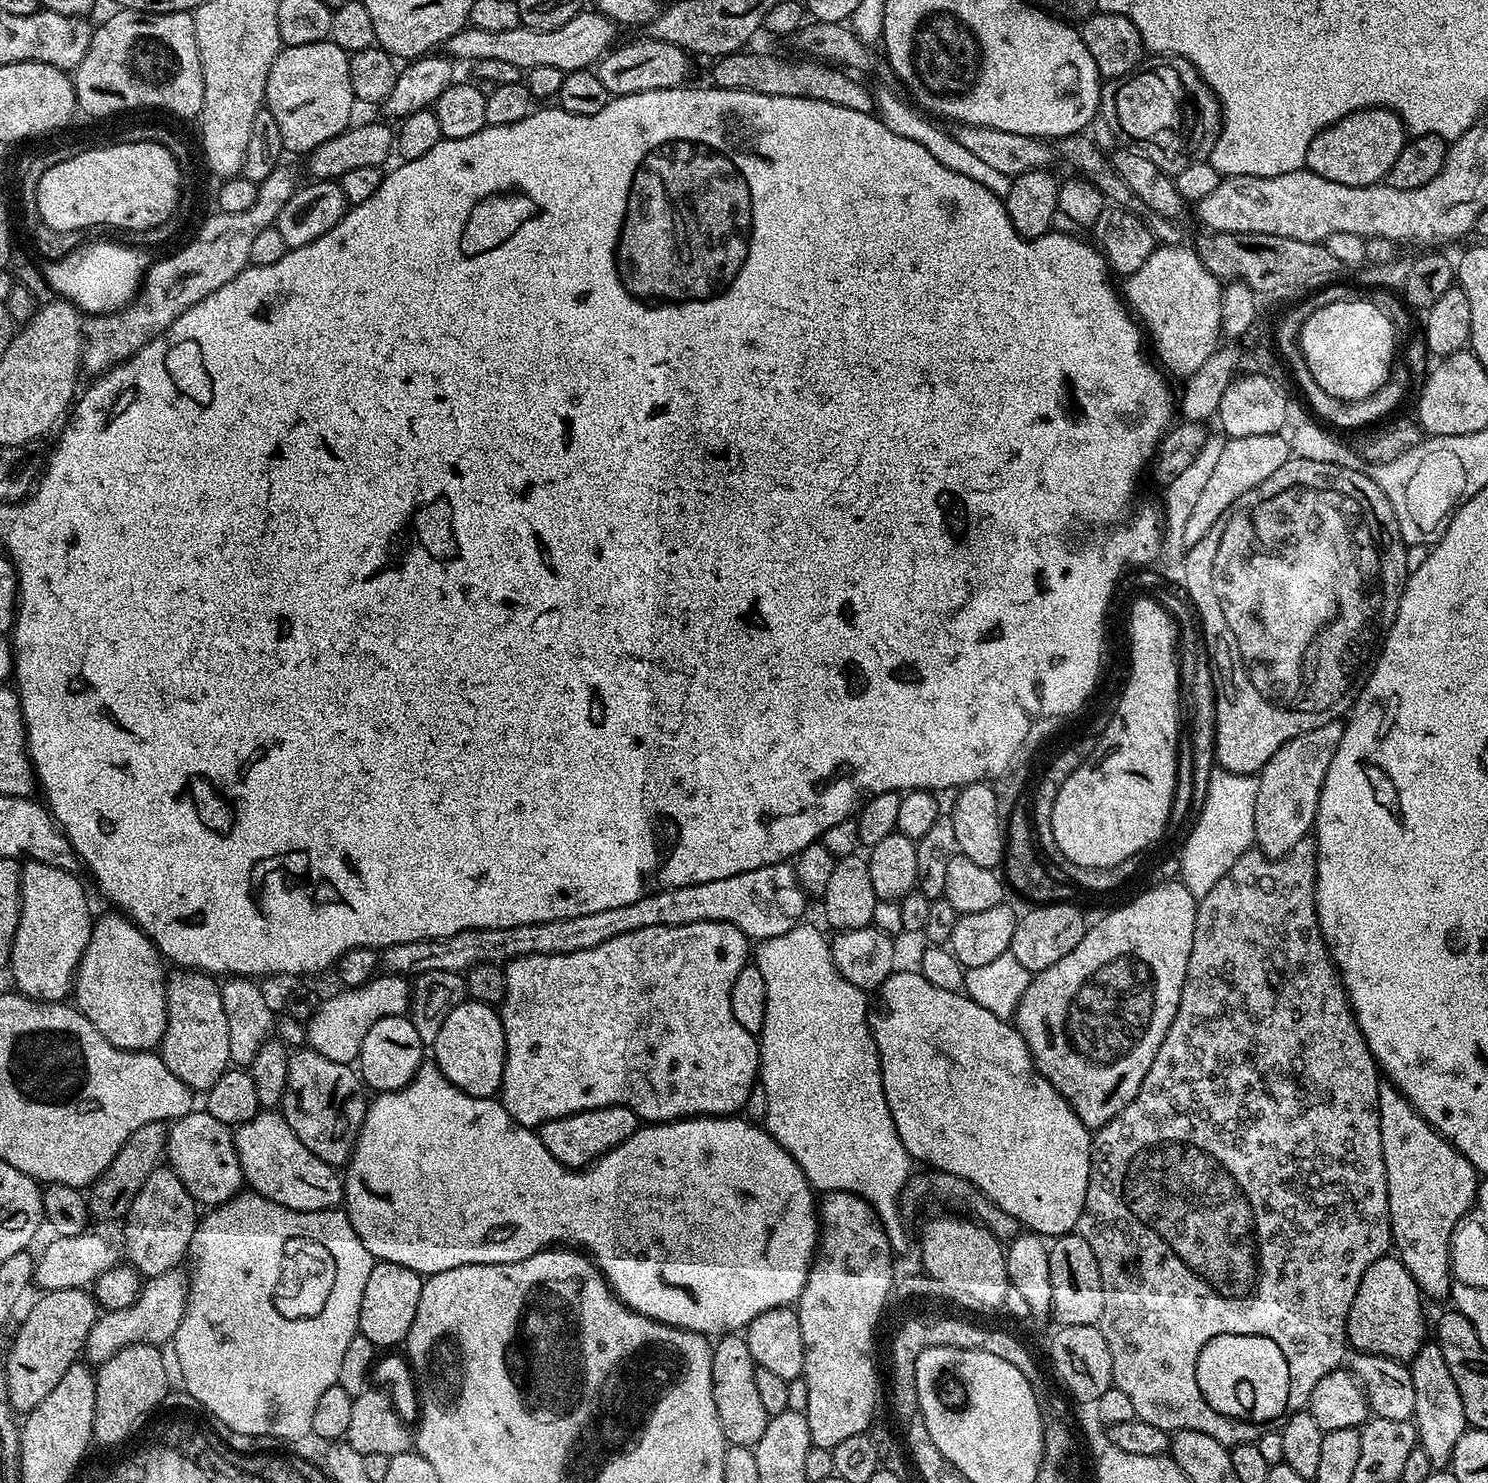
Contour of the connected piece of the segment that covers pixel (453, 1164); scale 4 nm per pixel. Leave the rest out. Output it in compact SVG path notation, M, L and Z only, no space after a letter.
M432 1062L421 1064L420 1069L416 1072L416 1077L405 1088L399 1088L397 1092L381 1092L375 1098L377 1100L373 1099L369 1103L368 1111L364 1113L360 1135L356 1137L356 1146L352 1158L346 1165L348 1173L344 1172L342 1176L342 1204L354 1226L354 1230L362 1238L362 1242L377 1261L385 1260L386 1262L394 1262L398 1266L406 1266L427 1278L442 1270L454 1270L454 1266L518 1262L530 1258L536 1252L543 1252L545 1248L573 1240L573 1242L568 1242L579 1246L587 1255L594 1258L596 1267L603 1272L604 1279L612 1285L612 1291L619 1296L622 1303L628 1305L635 1312L649 1316L652 1320L661 1320L663 1324L671 1324L674 1328L702 1332L709 1338L716 1338L721 1334L739 1333L741 1330L747 1329L748 1324L762 1315L764 1311L795 1305L806 1286L808 1269L812 1266L818 1247L818 1200L817 1197L812 1197L814 1189L809 1184L806 1174L798 1166L798 1162L794 1162L791 1154L759 1123L733 1114L729 1117L693 1116L683 1120L656 1122L651 1126L644 1126L644 1136L660 1136L660 1140L668 1140L668 1136L672 1136L672 1140L676 1140L676 1136L696 1136L696 1140L708 1140L708 1144L720 1144L720 1148L724 1148L724 1144L728 1144L728 1148L732 1148L732 1168L736 1168L736 1172L740 1172L740 1180L744 1180L744 1188L748 1188L748 1192L752 1192L752 1196L756 1196L756 1204L760 1204L760 1208L756 1208L756 1204L752 1204L752 1216L756 1216L756 1228L764 1228L764 1232L768 1232L768 1228L772 1228L772 1260L768 1260L768 1264L764 1264L764 1260L760 1260L760 1268L756 1268L756 1264L748 1264L748 1268L752 1268L752 1272L748 1272L748 1276L744 1276L744 1280L748 1280L748 1284L744 1284L744 1296L728 1296L728 1300L736 1300L736 1304L712 1304L712 1308L696 1308L696 1304L692 1304L692 1308L688 1308L688 1304L668 1304L668 1300L672 1300L672 1296L664 1296L664 1288L660 1288L660 1284L656 1284L656 1272L652 1272L652 1268L648 1268L648 1264L636 1264L636 1260L620 1260L620 1256L616 1256L616 1244L612 1244L612 1232L608 1232L608 1224L604 1224L604 1220L600 1220L600 1216L596 1216L596 1208L592 1208L592 1196L596 1196L596 1192L600 1192L600 1176L612 1176L612 1172L616 1172L616 1168L620 1168L620 1160L624 1160L624 1152L613 1150L607 1156L601 1156L595 1164L585 1167L583 1170L569 1170L565 1164L556 1161L554 1154L550 1154L550 1150L546 1150L546 1146L542 1146L539 1135L533 1129L523 1128L522 1125L517 1124L514 1118L510 1118L510 1114L504 1109L499 1099L471 1096L462 1090L458 1090Z

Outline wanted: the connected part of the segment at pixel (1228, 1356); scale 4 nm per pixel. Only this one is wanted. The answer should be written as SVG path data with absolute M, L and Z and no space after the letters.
M1218 1338L1214 1340L1200 1358L1200 1384L1208 1394L1210 1402L1236 1418L1244 1418L1238 1422L1244 1428L1254 1428L1254 1442L1262 1433L1273 1426L1283 1425L1289 1416L1296 1413L1292 1409L1292 1362L1280 1354L1278 1344L1268 1338Z

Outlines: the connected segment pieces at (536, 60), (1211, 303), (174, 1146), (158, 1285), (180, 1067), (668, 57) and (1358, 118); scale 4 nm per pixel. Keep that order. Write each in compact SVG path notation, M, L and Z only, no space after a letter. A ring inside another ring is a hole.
M581 10L566 26L558 30L530 30L523 26L514 30L491 32L471 26L447 40L446 52L453 61L498 59L510 62L523 70L534 66L558 66L563 72L576 72L580 68L591 69L613 47L617 25L595 10Z
M1180 244L1158 246L1152 251L1150 258L1146 258L1146 262L1142 262L1142 267L1126 280L1126 284L1128 284L1126 303L1138 317L1139 323L1146 329L1151 347L1152 344L1156 347L1157 358L1155 357L1155 359L1162 365L1165 373L1173 372L1174 375L1181 376L1181 378L1196 374L1198 368L1202 366L1202 362L1205 362L1210 354L1214 354L1221 343L1224 296L1221 280L1214 274L1210 274L1210 270L1206 270L1206 266L1191 247L1184 247Z
M193 1110L180 1117L168 1129L166 1160L178 1174L182 1186L201 1205L219 1206L231 1200L245 1187L239 1154L236 1153L233 1129L218 1122L207 1110Z
M173 1270L165 1275L151 1277L140 1290L135 1302L122 1310L105 1311L97 1315L94 1326L84 1342L83 1355L87 1363L92 1366L105 1364L118 1350L131 1344L155 1344L164 1346L164 1343L175 1337L178 1326L182 1322L184 1312L188 1308L188 1282Z
M176 970L167 977L168 985L168 1021L164 1036L160 1039L158 1055L164 1065L173 1072L184 1085L197 1093L207 1093L218 1078L228 1071L232 1055L230 1054L230 1025L226 1023L226 1010L222 1010L220 984L209 973L199 970Z
M643 39L636 40L633 44L626 44L622 48L615 47L595 65L596 77L613 97L642 94L650 90L679 88L687 81L684 79L691 74L693 57L683 48L674 46L670 42Z
M1364 108L1360 112L1352 112L1343 116L1337 124L1322 129L1310 142L1310 150L1304 159L1307 171L1318 174L1330 182L1338 182L1346 186L1366 186L1381 183L1387 177L1390 166L1394 166L1394 158L1402 154L1406 143L1406 129L1399 116L1387 108Z

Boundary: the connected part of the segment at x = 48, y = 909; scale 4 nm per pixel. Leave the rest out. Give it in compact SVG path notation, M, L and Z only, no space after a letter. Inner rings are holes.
M28 860L20 869L20 917L12 943L12 980L23 995L32 1000L60 1002L74 988L74 969L79 964L92 933L94 915L88 909L88 896L80 885L81 877L37 860Z

